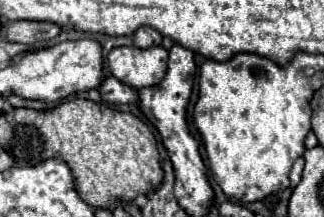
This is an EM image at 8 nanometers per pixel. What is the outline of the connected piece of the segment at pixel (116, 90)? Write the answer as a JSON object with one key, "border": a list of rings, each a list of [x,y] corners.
{"border":[[[107,75],[105,83],[99,87],[99,93],[101,93],[103,101],[107,101],[107,103],[115,103],[115,105],[119,105],[119,103],[139,103],[137,89],[121,83],[113,75]]]}

